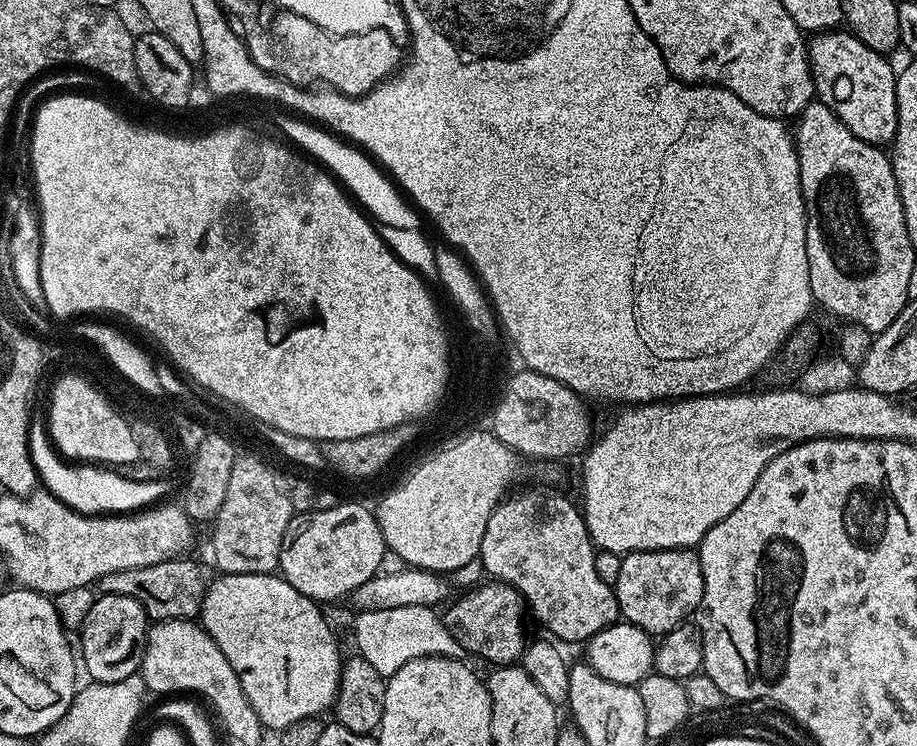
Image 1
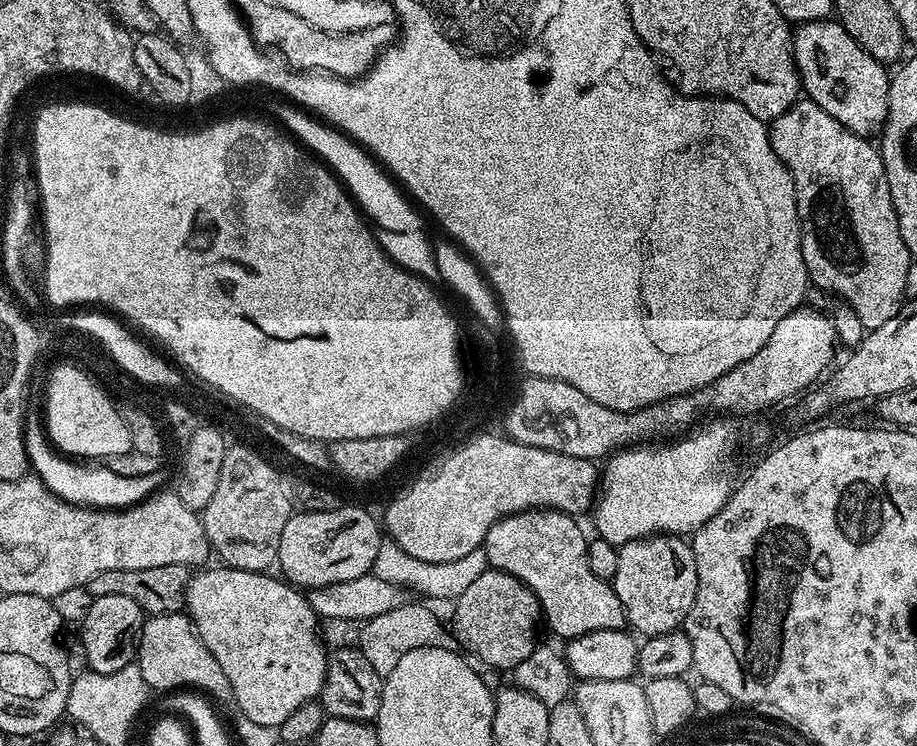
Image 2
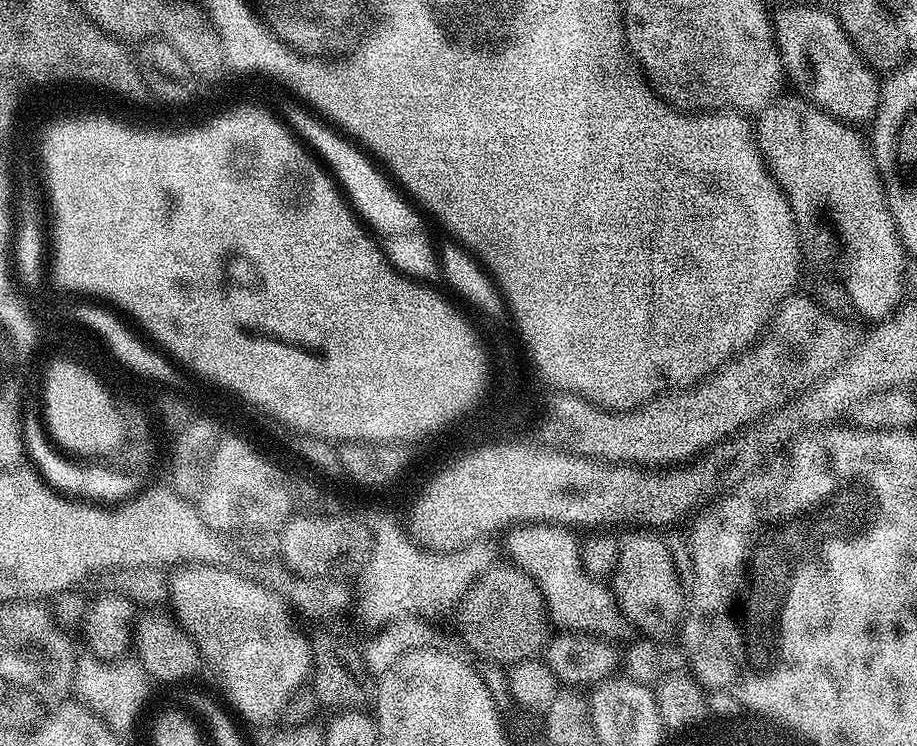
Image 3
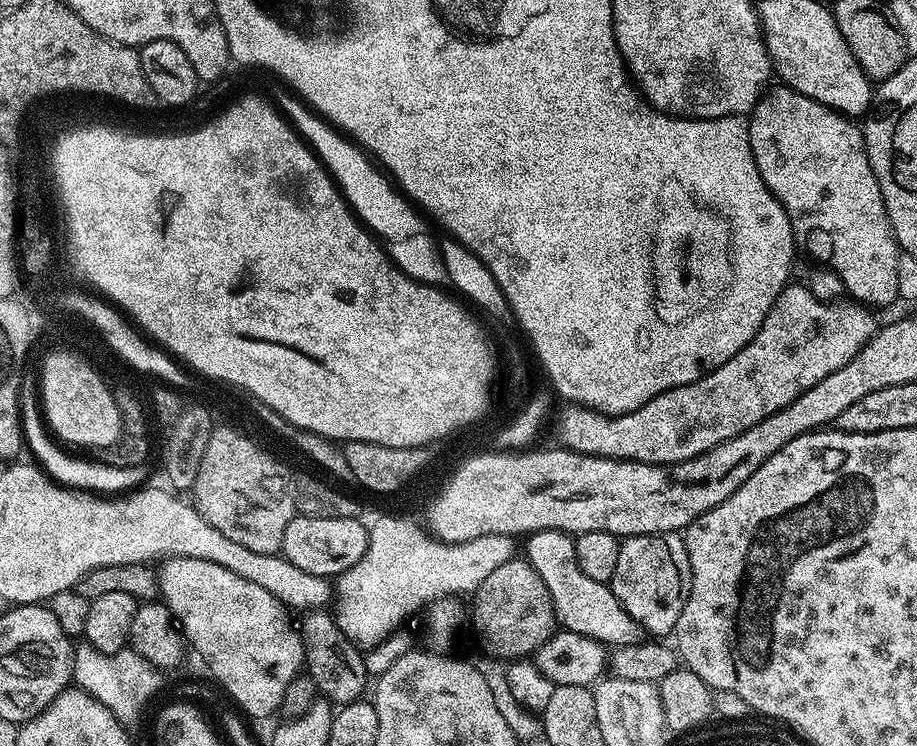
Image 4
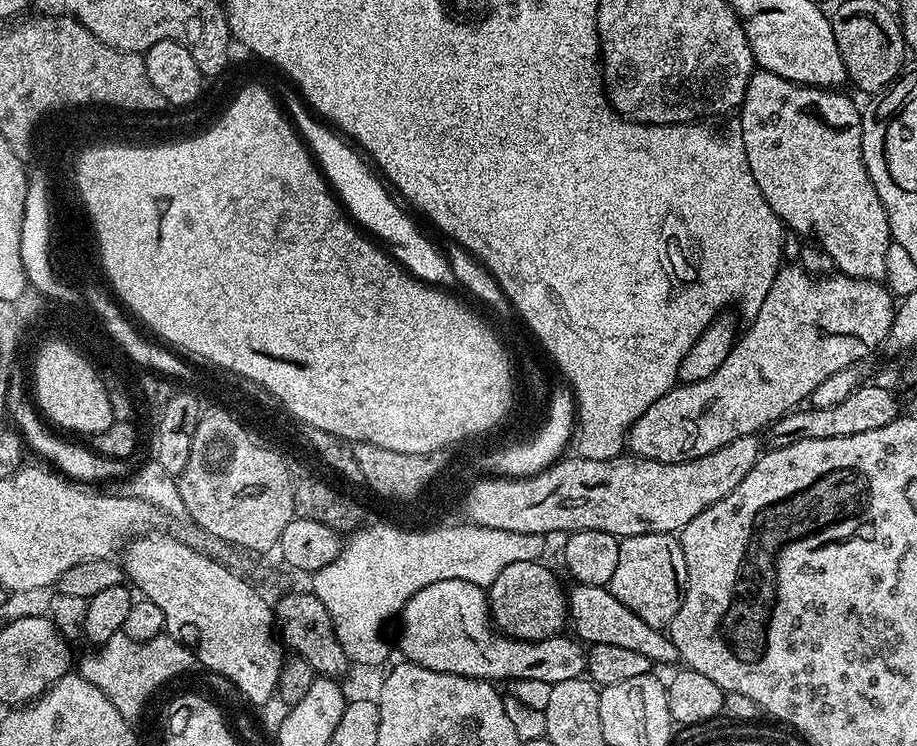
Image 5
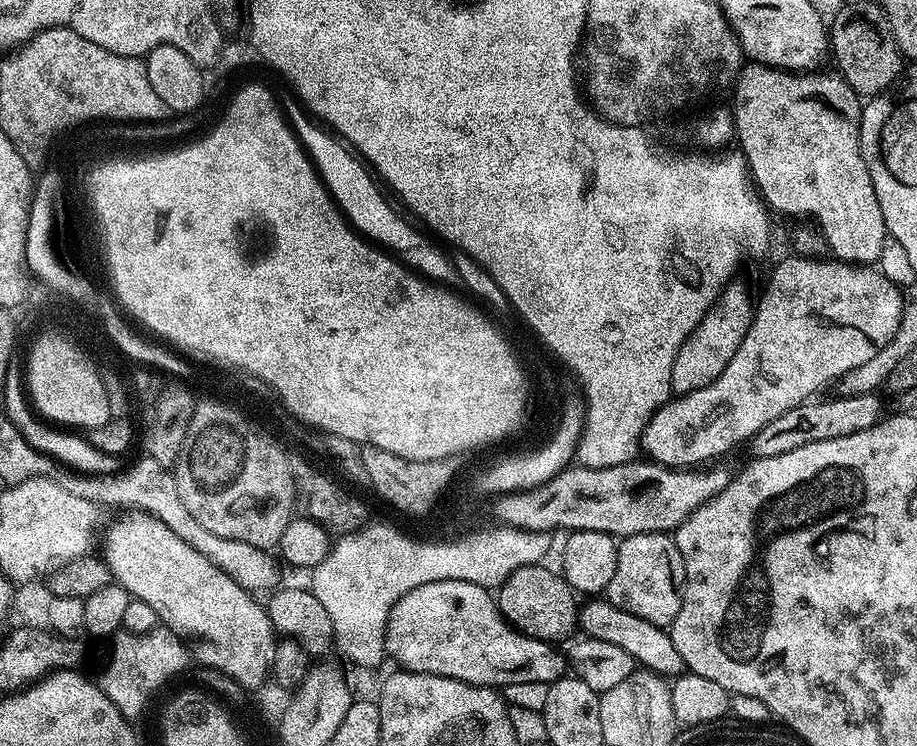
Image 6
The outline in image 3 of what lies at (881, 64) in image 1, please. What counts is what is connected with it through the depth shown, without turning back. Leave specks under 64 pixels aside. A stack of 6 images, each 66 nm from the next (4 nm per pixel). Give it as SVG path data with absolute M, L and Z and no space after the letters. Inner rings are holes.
M788 4L774 12L772 29L776 31L776 48L784 61L787 79L796 83L799 95L845 124L861 126L871 121L880 101L881 81L858 54L846 30L842 30L835 11Z

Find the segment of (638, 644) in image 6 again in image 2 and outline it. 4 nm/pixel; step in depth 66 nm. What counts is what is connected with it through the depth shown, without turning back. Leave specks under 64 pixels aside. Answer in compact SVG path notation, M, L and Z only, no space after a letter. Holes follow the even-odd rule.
M541 508L531 512L516 512L513 516L502 518L490 526L482 545L489 565L498 571L513 575L520 579L526 587L537 596L546 624L552 627L556 636L564 636L565 641L575 636L590 634L594 630L610 630L624 628L626 617L622 602L618 602L618 594L609 581L598 578L594 570L590 570L588 561L589 537L579 528L577 517L568 516L564 512L553 512L551 508Z

